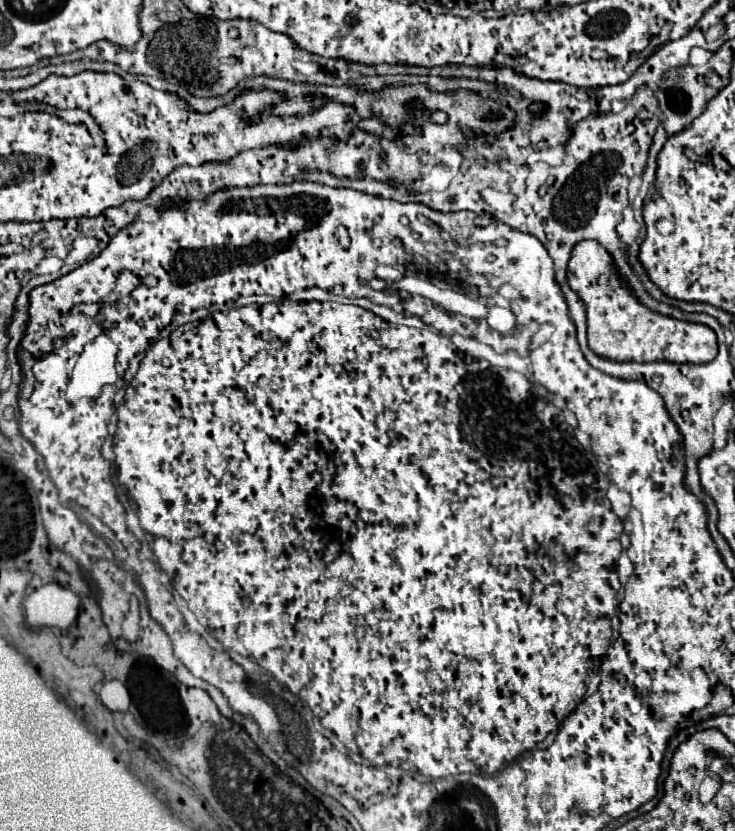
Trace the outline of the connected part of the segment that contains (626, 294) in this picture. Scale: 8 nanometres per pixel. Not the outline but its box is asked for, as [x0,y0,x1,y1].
[569,240,717,362]

